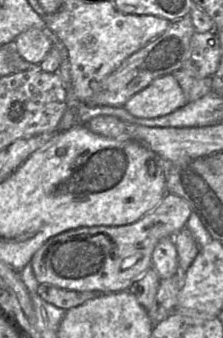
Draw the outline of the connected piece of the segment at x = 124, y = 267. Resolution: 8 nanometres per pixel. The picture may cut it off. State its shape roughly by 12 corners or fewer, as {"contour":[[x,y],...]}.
{"contour":[[166,193],[137,222],[51,237],[30,264],[39,284],[127,291],[190,205]]}

